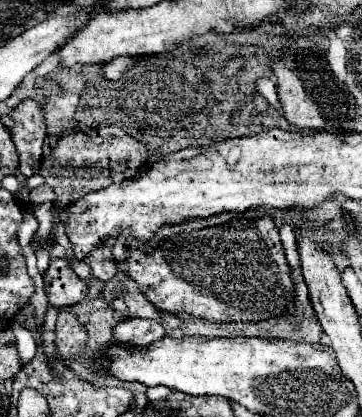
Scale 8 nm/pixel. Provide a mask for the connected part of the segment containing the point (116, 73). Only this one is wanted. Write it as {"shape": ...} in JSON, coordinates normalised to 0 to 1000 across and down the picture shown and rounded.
{"shape":[[[315,139],[309,149],[293,153],[293,187],[326,192],[343,177],[348,158],[359,158],[365,149],[370,149],[370,139]]]}

